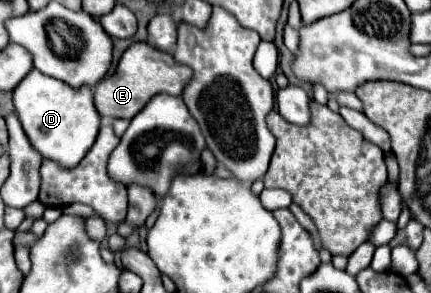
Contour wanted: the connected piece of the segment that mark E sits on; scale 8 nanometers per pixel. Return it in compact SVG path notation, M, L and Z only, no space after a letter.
M137 41L123 53L117 71L95 87L95 107L103 117L109 115L119 119L131 119L139 113L139 109L149 103L151 97L159 93L181 95L191 77L193 71L189 69L189 65L179 65L171 53L163 53L161 49L155 49L145 41Z

